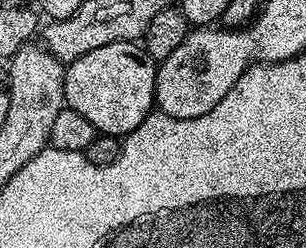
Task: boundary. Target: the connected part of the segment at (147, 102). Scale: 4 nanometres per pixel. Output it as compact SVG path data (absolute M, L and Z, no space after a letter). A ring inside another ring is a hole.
M112 43L103 49L83 53L65 69L65 102L75 113L83 113L87 121L102 135L130 135L154 110L157 98L158 64L145 52L144 46Z

